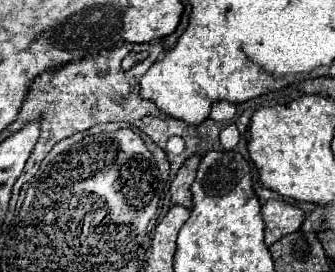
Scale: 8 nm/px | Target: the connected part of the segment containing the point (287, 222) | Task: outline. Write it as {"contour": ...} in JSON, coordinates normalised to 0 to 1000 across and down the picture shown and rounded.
{"contour":[[[800,735],[782,757],[782,801],[794,824],[794,904],[812,904],[842,868],[860,868],[896,838],[907,779],[848,735]]]}

